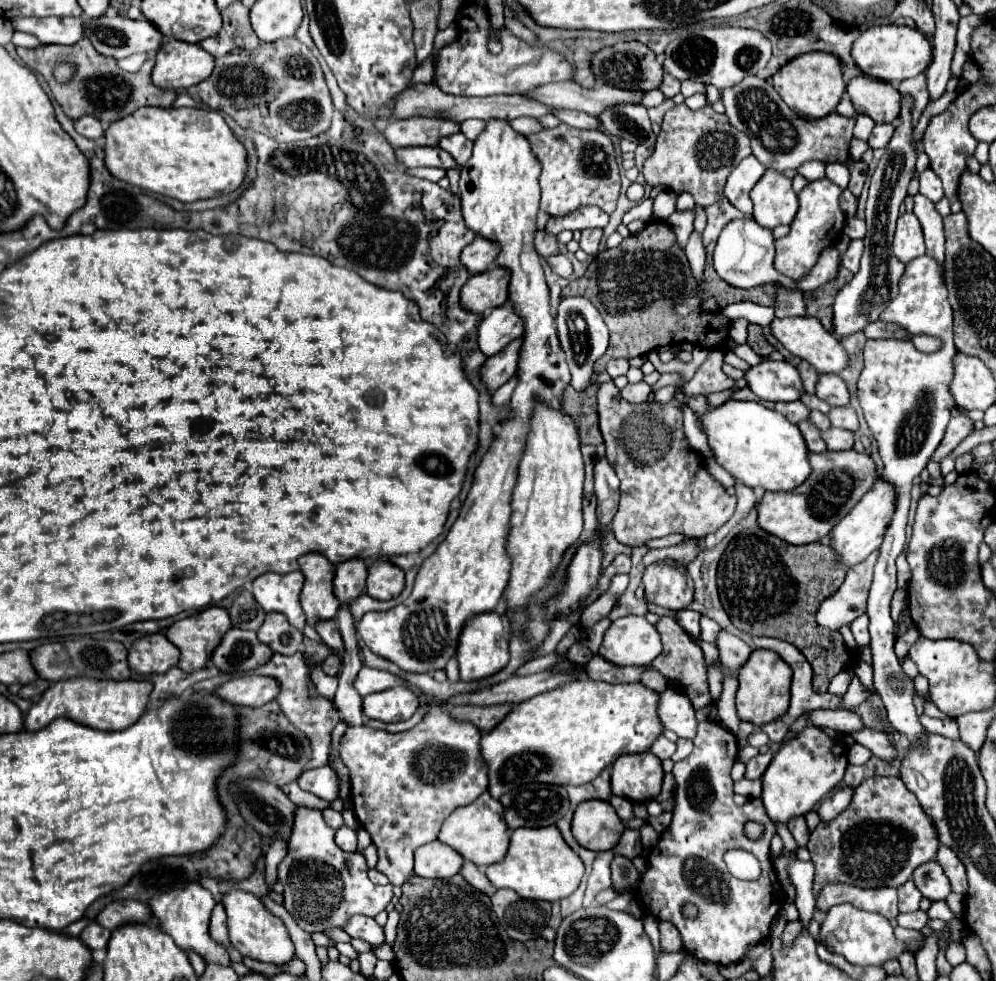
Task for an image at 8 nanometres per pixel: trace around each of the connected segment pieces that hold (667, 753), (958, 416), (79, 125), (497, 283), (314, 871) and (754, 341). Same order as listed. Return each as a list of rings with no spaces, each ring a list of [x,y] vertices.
[[[660,734],[660,736],[654,740],[654,744],[650,746],[650,752],[652,752],[652,754],[656,754],[660,760],[670,758],[670,756],[674,754],[674,750],[676,750],[676,744],[674,744],[674,742],[670,742],[670,740],[666,740],[666,738],[664,738],[664,734]]]
[[[954,406],[952,410],[952,418],[950,418],[950,424],[946,428],[946,434],[944,434],[944,440],[940,442],[940,446],[936,448],[936,452],[932,454],[932,460],[934,462],[942,462],[946,456],[950,456],[954,452],[954,448],[968,436],[974,432],[974,422],[962,414],[958,410],[958,406]]]
[[[80,116],[80,120],[74,122],[74,128],[76,128],[78,134],[82,134],[82,136],[86,136],[90,140],[98,140],[100,142],[102,136],[104,136],[104,128],[94,116]]]
[[[498,266],[472,276],[460,290],[460,306],[468,312],[488,314],[508,302],[508,280],[508,270]]]
[[[296,806],[288,856],[278,864],[278,880],[284,884],[286,910],[308,934],[342,926],[354,914],[376,916],[392,900],[392,884],[372,884],[364,854],[340,850],[334,842],[334,828],[324,822],[322,810],[306,806]]]
[[[750,326],[750,330],[752,330],[752,332],[748,332],[748,344],[752,346],[752,350],[754,350],[756,354],[766,356],[766,354],[774,352],[774,346],[766,342],[766,338],[764,338],[764,334],[762,334],[762,330],[760,330],[760,328]]]

